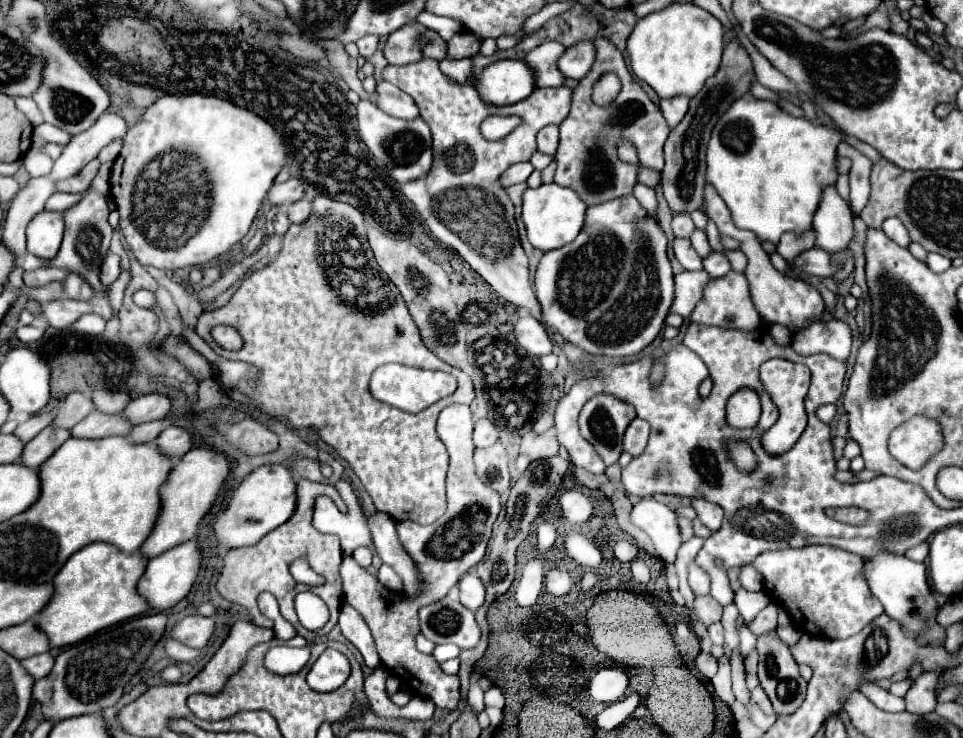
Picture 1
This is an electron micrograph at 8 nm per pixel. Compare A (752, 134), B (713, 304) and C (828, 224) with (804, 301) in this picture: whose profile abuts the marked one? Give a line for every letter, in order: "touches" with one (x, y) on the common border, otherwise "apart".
A: touches (730, 213)
B: touches (751, 296)
C: apart

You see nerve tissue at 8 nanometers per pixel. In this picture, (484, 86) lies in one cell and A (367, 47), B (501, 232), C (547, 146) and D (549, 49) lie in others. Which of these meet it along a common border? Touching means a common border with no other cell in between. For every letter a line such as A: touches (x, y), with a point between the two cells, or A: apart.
A: apart
B: touches (497, 106)
C: apart
D: touches (531, 71)

